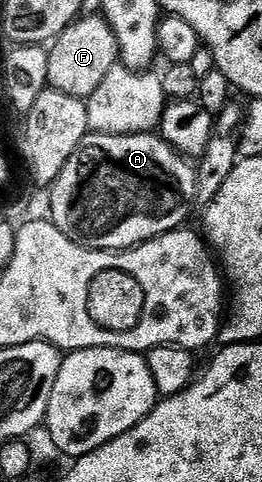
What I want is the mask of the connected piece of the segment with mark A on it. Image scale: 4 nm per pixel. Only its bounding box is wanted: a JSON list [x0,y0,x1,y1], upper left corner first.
[48,131,197,251]

